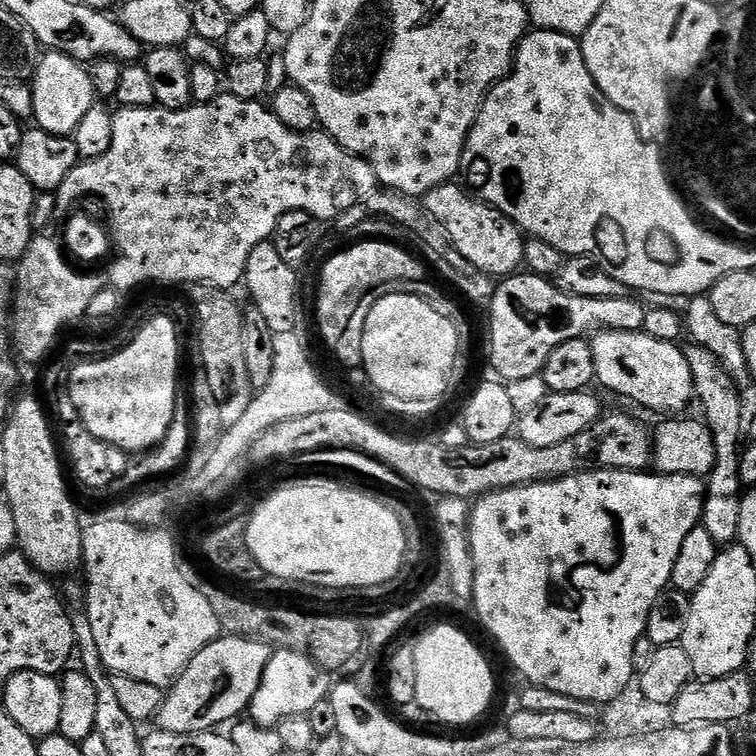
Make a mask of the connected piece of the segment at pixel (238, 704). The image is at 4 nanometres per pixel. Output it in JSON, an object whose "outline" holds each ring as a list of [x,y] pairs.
{"outline":[[[221,635],[220,639],[210,642],[202,651],[193,658],[190,666],[179,676],[167,689],[164,704],[160,711],[156,713],[154,720],[161,732],[177,732],[186,734],[187,732],[211,732],[219,729],[220,724],[227,725],[235,721],[241,715],[240,711],[249,707],[252,694],[260,687],[260,679],[266,670],[268,660],[272,657],[273,649],[262,640],[247,640],[245,636]]]}

